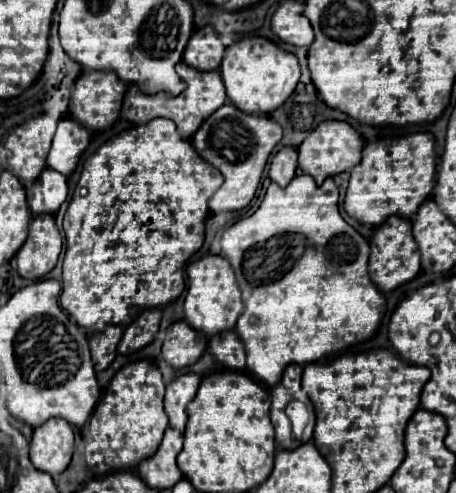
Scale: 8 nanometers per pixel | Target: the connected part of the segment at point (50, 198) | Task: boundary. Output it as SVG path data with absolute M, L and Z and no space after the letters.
M46 168L38 180L32 184L30 190L30 210L32 214L54 214L60 204L66 200L68 196L68 186L66 186L66 178L62 174L58 174L56 170Z

